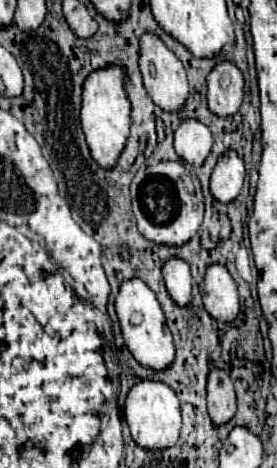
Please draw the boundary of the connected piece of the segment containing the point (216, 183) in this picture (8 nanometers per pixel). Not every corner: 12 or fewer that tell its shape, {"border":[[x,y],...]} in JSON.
{"border":[[235,151],[219,157],[211,175],[213,197],[231,203],[245,179]]}

